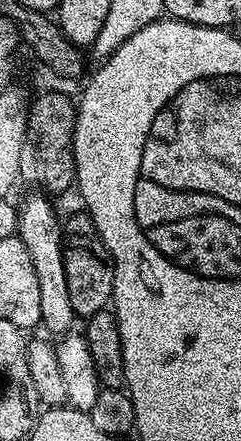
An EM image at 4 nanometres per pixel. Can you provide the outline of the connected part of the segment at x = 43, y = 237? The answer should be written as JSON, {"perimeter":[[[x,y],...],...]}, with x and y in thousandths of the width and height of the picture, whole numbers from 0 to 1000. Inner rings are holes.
{"perimeter":[[[116,438],[75,460],[66,492],[66,533],[108,556],[108,574],[124,574],[124,592],[141,592],[141,619],[158,626],[166,676],[166,732],[203,751],[203,762],[266,764],[303,748],[299,730],[324,719],[290,692],[290,664],[274,649],[274,601],[266,599],[266,535],[257,506],[232,499],[232,478],[216,472],[220,454],[183,438]],[[216,757],[216,760],[212,760]]]}

